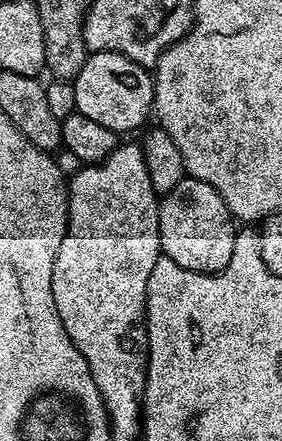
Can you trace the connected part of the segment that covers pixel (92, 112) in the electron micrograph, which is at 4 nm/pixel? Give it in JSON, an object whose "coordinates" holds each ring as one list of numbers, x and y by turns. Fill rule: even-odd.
{"coordinates":[[96,50,88,53,81,72,74,78,75,108,81,116,89,116,113,133,127,136,152,113,155,105,155,79,152,71,141,64,133,64,117,52]]}

